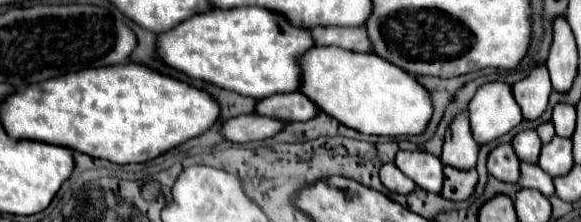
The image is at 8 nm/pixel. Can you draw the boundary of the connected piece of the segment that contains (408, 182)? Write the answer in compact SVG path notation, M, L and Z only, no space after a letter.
M386 163L380 169L380 181L388 187L388 191L400 195L408 195L416 189L416 183L410 177L406 177L394 163Z

